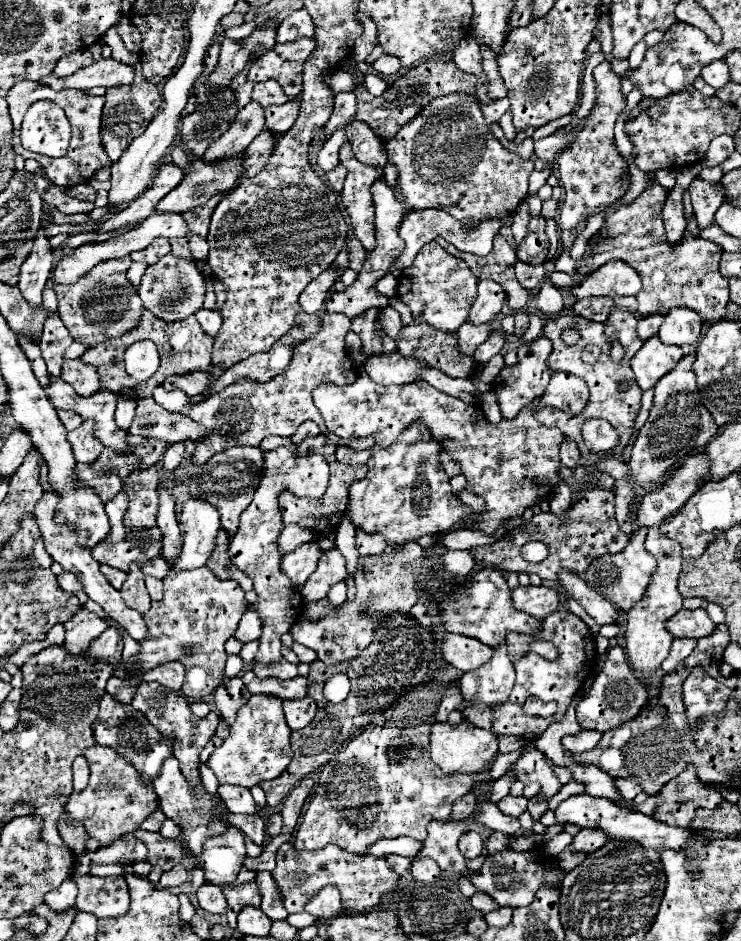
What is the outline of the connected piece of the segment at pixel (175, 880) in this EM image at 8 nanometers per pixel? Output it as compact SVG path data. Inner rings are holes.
M176 864L172 870L168 870L168 872L162 874L162 878L160 878L160 886L164 886L164 888L180 886L180 884L186 882L186 878L188 878L186 868L184 868L182 864Z

